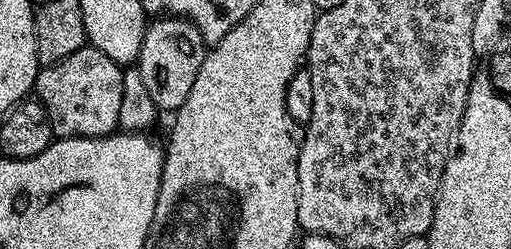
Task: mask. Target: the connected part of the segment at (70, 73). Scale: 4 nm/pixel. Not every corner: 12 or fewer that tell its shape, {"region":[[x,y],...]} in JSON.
{"region":[[89,46],[33,91],[58,138],[119,127],[123,69]]}

